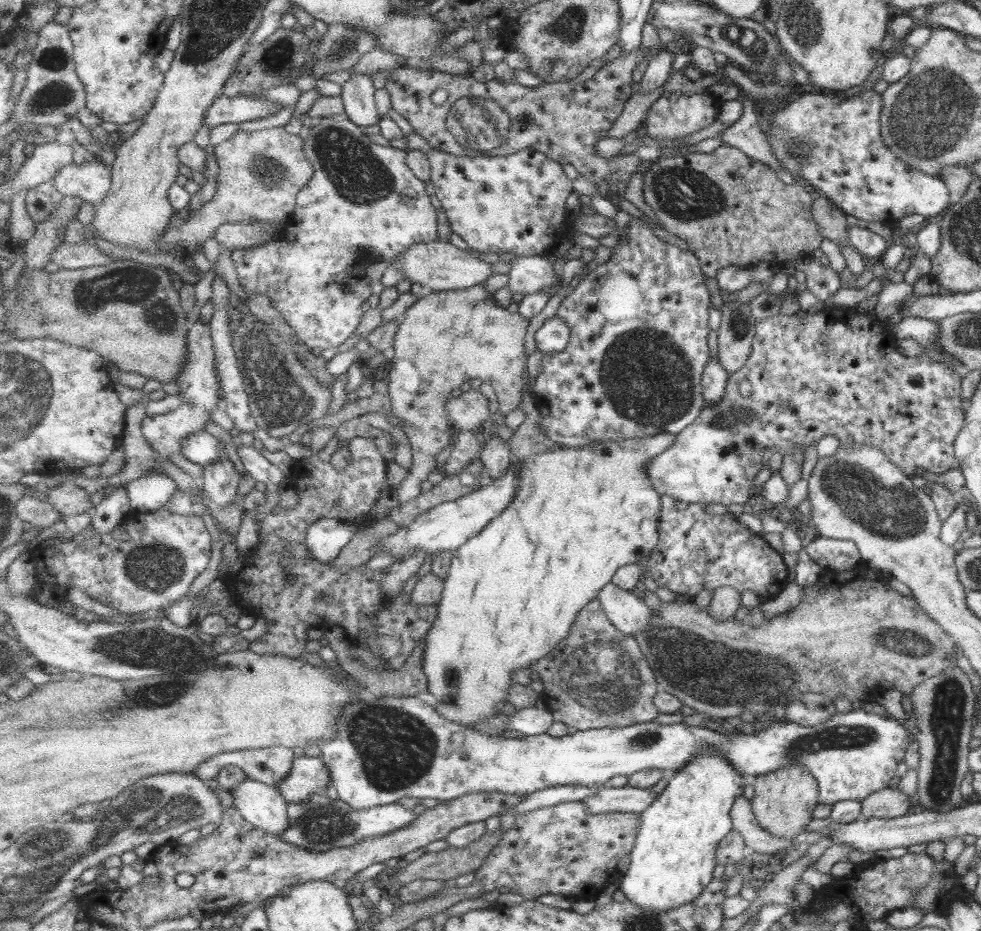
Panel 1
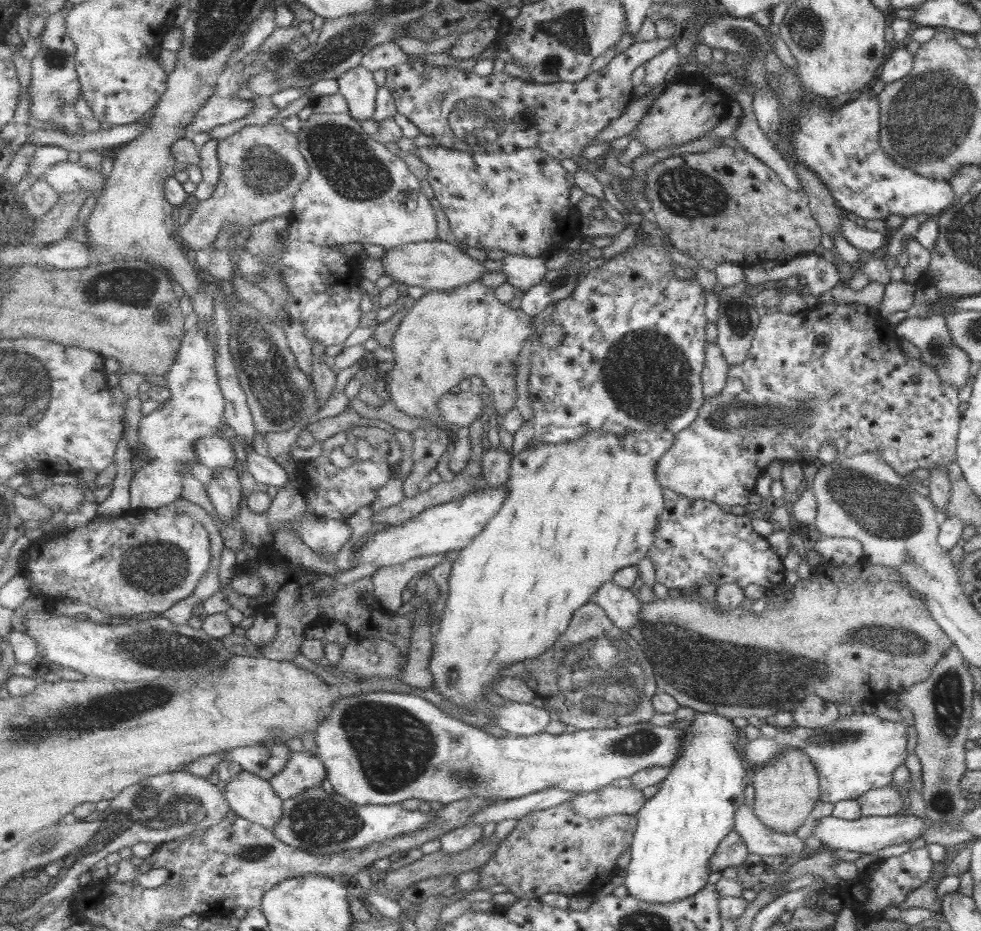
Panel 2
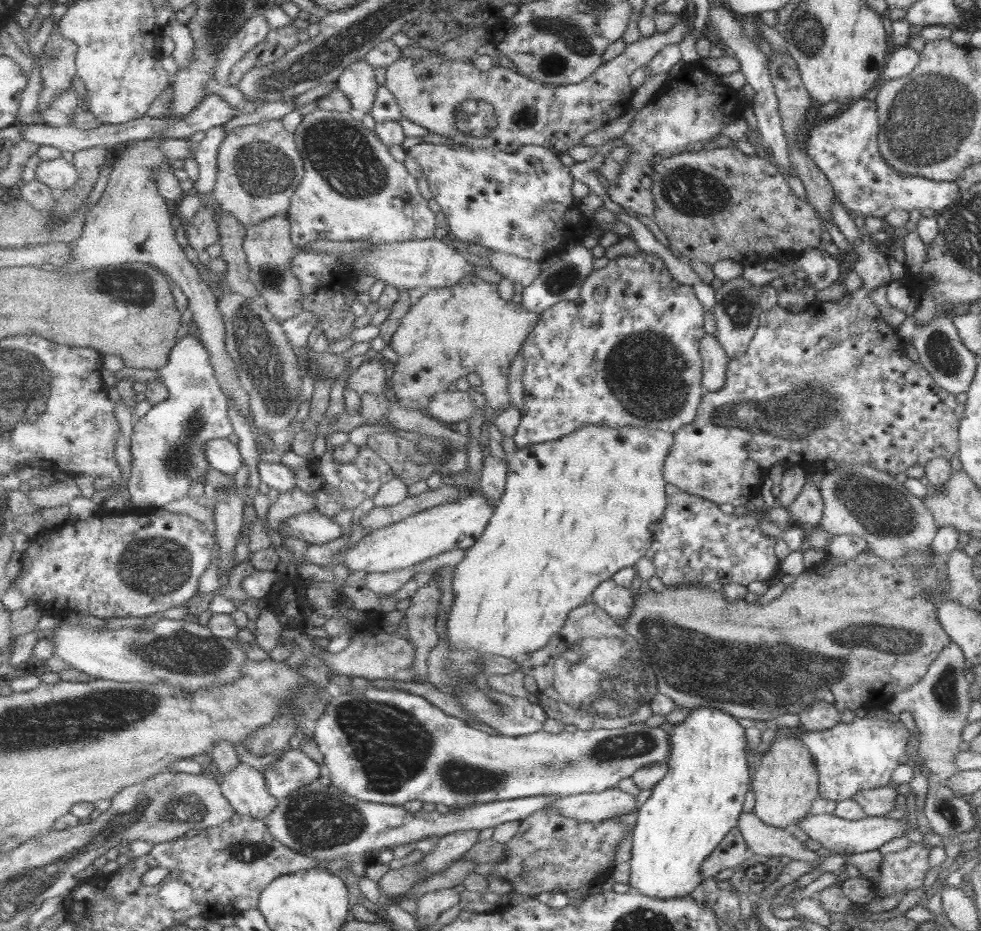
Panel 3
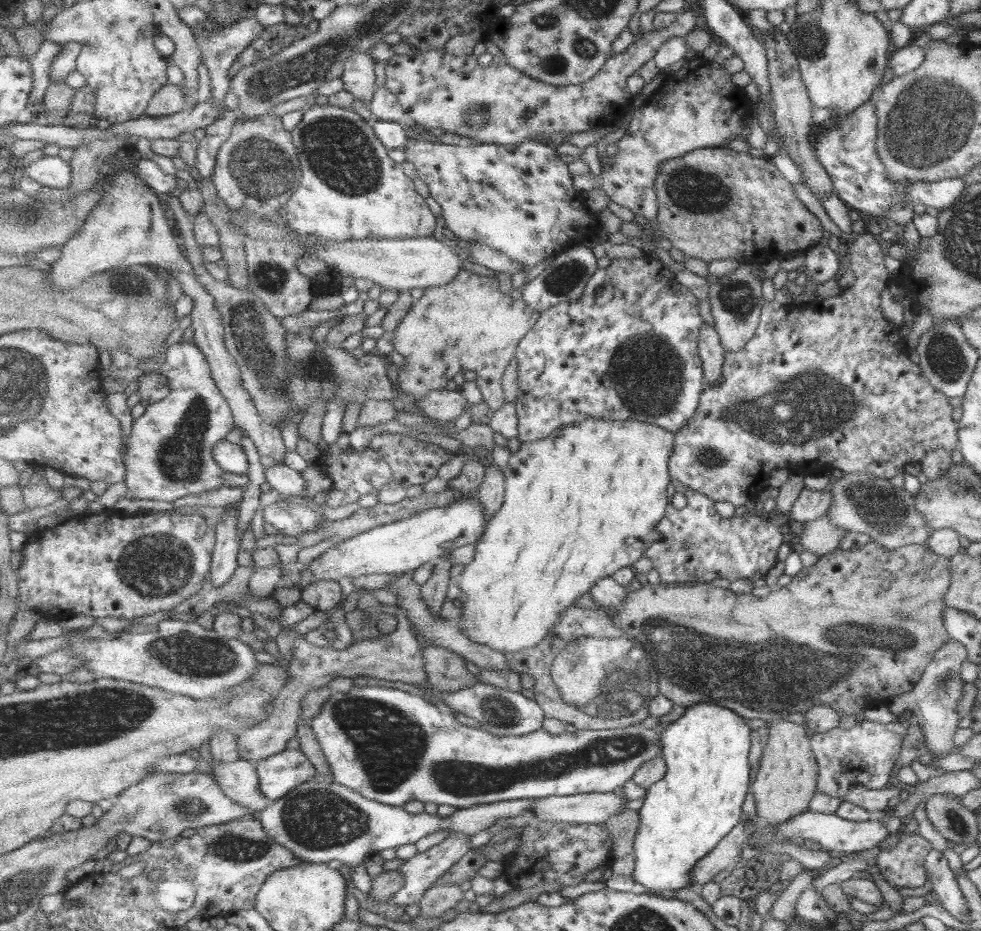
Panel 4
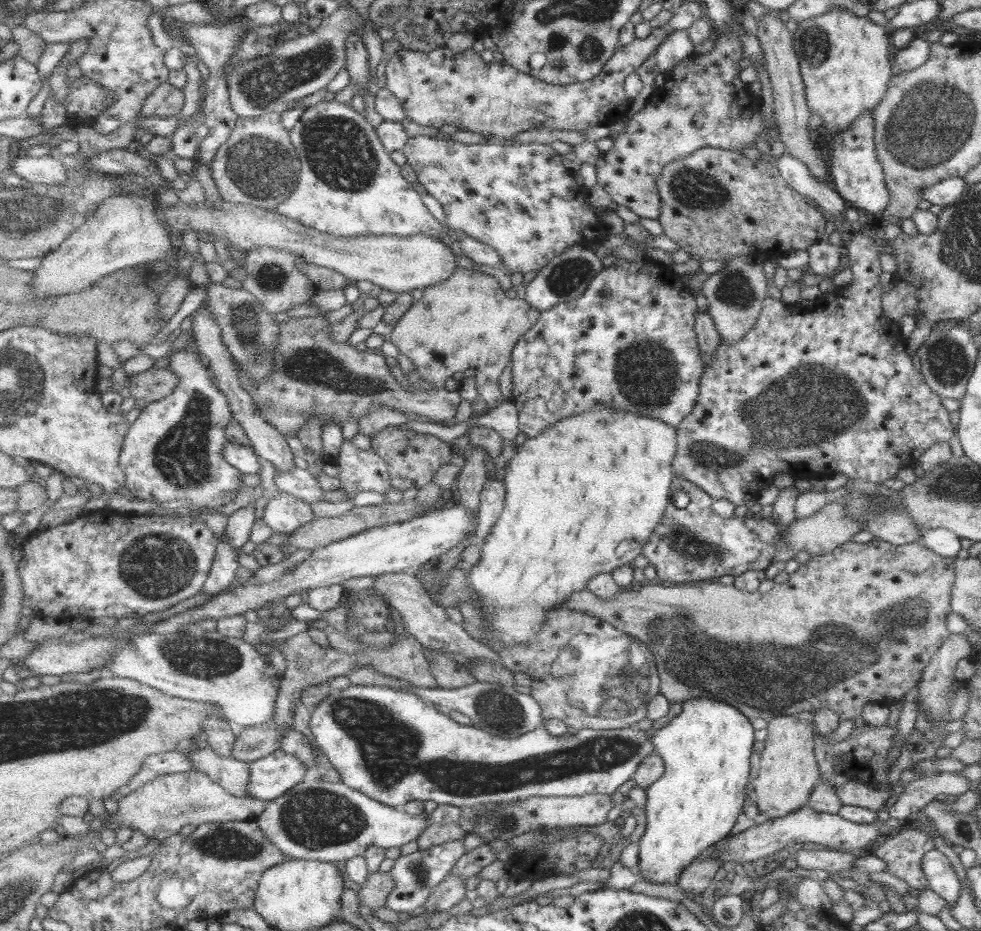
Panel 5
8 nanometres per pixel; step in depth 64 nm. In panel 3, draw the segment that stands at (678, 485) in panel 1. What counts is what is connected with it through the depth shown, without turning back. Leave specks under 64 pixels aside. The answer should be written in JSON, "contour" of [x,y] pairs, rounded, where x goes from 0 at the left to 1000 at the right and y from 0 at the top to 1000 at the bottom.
{"contour":[[[880,252],[876,257],[876,261],[871,263],[869,270],[872,277],[870,277],[867,291],[872,292],[878,301],[878,307],[874,311],[851,323],[829,322],[814,336],[804,335],[790,327],[784,330],[782,334],[776,334],[773,337],[773,352],[760,378],[750,382],[750,385],[742,385],[738,412],[731,420],[718,420],[707,454],[701,455],[687,465],[688,477],[683,489],[680,490],[678,503],[681,520],[688,520],[695,526],[708,531],[708,533],[729,538],[729,541],[745,541],[748,545],[757,544],[768,533],[775,531],[773,521],[776,520],[777,515],[782,513],[783,506],[791,498],[797,503],[810,501],[819,506],[825,506],[830,502],[836,505],[837,496],[841,492],[847,492],[852,501],[853,498],[862,498],[863,502],[876,502],[877,498],[885,498],[891,505],[911,512],[914,509],[923,508],[927,502],[943,501],[945,495],[953,491],[967,494],[976,488],[977,452],[972,447],[972,439],[976,435],[973,426],[965,424],[963,419],[956,417],[949,409],[945,400],[941,398],[936,388],[931,389],[926,385],[922,378],[923,367],[913,359],[912,353],[899,343],[894,328],[886,319],[892,309],[903,308],[908,302],[903,274],[895,270],[894,262],[890,261],[884,252]]]}

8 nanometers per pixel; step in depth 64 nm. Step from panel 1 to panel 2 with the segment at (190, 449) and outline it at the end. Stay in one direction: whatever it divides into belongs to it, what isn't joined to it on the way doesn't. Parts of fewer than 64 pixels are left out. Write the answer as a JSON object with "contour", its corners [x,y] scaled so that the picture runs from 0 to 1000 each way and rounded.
{"contour":[[[222,467],[199,473],[199,487],[205,498],[213,504],[238,504],[242,501],[242,485],[233,472]]]}

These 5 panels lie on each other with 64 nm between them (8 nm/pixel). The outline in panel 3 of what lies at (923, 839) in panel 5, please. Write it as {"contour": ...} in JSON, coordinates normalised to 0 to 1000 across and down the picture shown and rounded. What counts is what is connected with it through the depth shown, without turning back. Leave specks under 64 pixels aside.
{"contour":[[[944,904],[929,905],[916,915],[906,915],[897,921],[896,948],[891,950],[893,965],[906,963],[918,957],[940,953],[946,933]]]}

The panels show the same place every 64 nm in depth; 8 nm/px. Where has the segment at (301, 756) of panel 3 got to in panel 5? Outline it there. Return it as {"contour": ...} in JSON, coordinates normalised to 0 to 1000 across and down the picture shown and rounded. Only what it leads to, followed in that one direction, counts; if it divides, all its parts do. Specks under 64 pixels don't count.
{"contour":[[[284,805],[274,812],[255,818],[256,855],[277,860],[288,855],[313,831],[313,821]]]}

